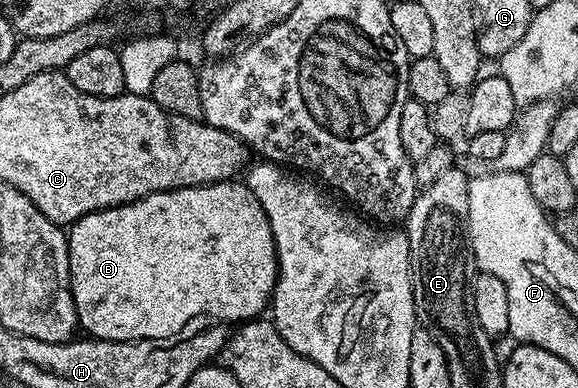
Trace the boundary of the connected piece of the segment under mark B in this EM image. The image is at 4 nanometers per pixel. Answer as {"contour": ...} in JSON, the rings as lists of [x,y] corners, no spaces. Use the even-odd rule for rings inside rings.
{"contour":[[[229,179],[226,181],[216,181],[212,185],[207,187],[201,187],[199,185],[191,185],[185,189],[167,189],[161,193],[151,193],[145,197],[140,197],[136,201],[128,201],[125,205],[119,206],[115,209],[100,209],[97,213],[87,213],[86,216],[78,218],[73,221],[70,228],[67,230],[68,249],[69,249],[69,287],[72,290],[74,307],[77,309],[77,319],[79,321],[79,328],[85,329],[85,334],[88,334],[91,338],[97,341],[142,341],[145,337],[150,339],[166,339],[170,335],[174,335],[178,331],[182,331],[186,327],[186,323],[190,319],[195,317],[214,317],[217,321],[223,321],[225,323],[243,323],[250,321],[261,316],[260,313],[269,308],[272,300],[272,292],[276,286],[276,274],[278,272],[276,268],[276,244],[274,243],[274,235],[272,234],[272,228],[270,223],[266,219],[266,211],[262,211],[262,203],[258,203],[258,199],[249,191],[247,184],[241,183],[239,180]]]}

